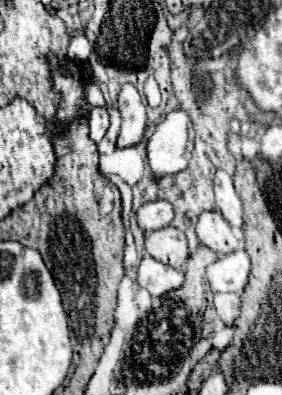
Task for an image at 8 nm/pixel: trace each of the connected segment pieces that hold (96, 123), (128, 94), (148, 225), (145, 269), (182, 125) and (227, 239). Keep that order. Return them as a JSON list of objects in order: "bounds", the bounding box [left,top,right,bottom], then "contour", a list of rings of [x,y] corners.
[{"bounds":[90,108,110,144],"contour":[[[92,108],[90,110],[90,138],[98,144],[104,134],[108,132],[108,126],[110,126],[110,116],[106,112],[106,108]]]},{"bounds":[118,84,146,148],"contour":[[[124,84],[118,94],[118,108],[122,112],[122,128],[118,136],[118,148],[134,146],[142,140],[146,128],[146,108],[132,84]]]},{"bounds":[136,200,174,232],"contour":[[[156,200],[156,202],[144,204],[136,216],[142,230],[146,232],[160,230],[160,228],[170,226],[170,222],[174,220],[174,208],[168,200]]]},{"bounds":[138,256,184,296],"contour":[[[144,256],[138,266],[138,284],[152,296],[164,296],[184,284],[184,272],[166,266],[152,256]]]},{"bounds":[148,108,194,178],"contour":[[[176,108],[156,126],[148,142],[148,160],[156,178],[184,170],[192,160],[194,128],[190,116]]]},{"bounds":[196,212,240,254],"contour":[[[204,212],[198,220],[196,234],[200,242],[216,254],[228,254],[240,248],[240,240],[234,236],[230,224],[222,218],[220,212]]]}]

